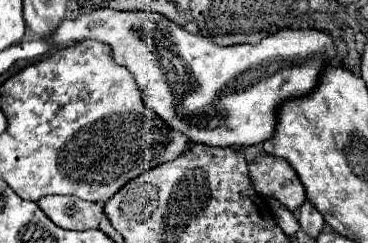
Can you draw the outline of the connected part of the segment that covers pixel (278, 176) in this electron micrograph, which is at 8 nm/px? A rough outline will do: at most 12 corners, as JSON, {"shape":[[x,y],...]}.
{"shape":[[263,155],[249,165],[257,193],[289,211],[305,187],[285,159]]}

